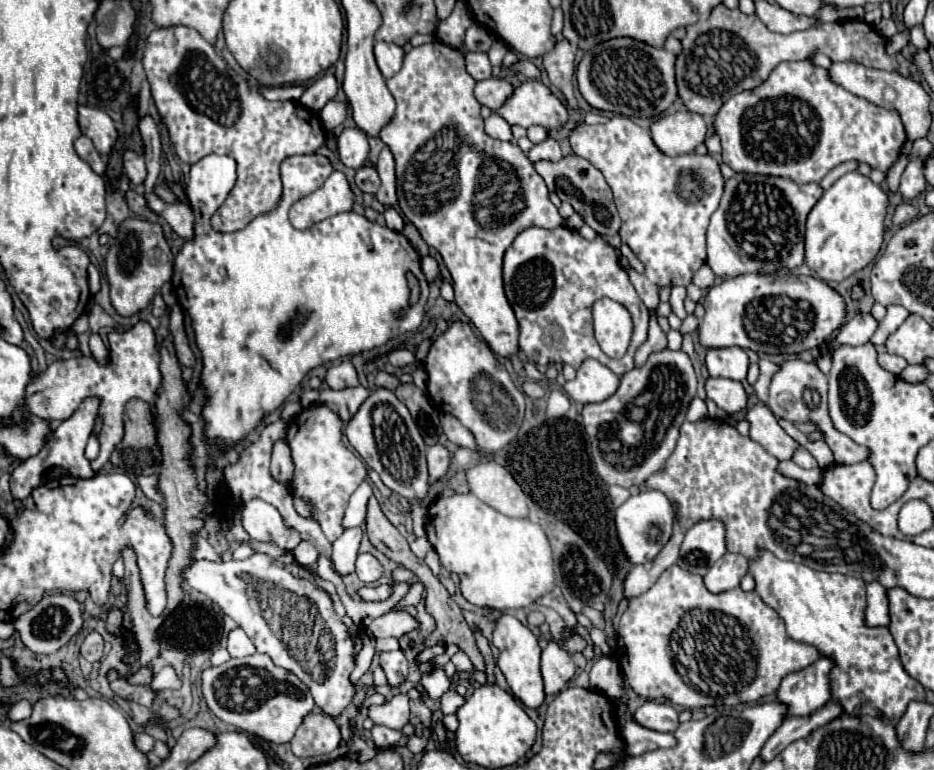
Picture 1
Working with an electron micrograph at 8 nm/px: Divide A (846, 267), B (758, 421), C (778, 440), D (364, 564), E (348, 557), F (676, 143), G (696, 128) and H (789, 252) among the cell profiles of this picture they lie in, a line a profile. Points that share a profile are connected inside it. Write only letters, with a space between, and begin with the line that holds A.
A
B C
D
E
F G
H

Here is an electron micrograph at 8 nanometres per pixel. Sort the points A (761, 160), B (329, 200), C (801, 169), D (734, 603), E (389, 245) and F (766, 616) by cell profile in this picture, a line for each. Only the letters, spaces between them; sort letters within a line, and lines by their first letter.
A C
B
D F
E

